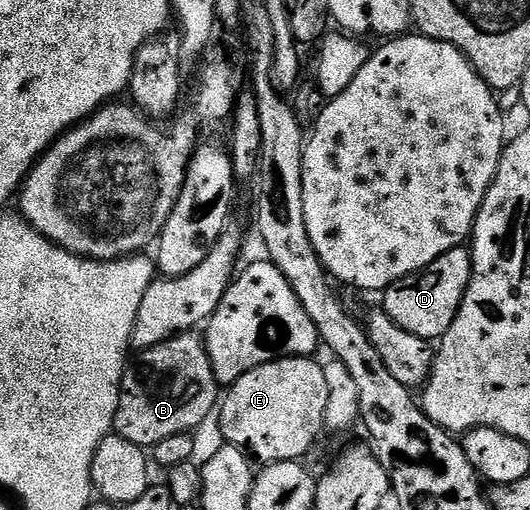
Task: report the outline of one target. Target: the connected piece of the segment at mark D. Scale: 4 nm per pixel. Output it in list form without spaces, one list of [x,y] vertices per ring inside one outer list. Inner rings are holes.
[[[465,246],[443,252],[427,270],[407,276],[384,291],[385,315],[399,328],[426,340],[439,340],[451,328],[473,275],[473,255]]]

